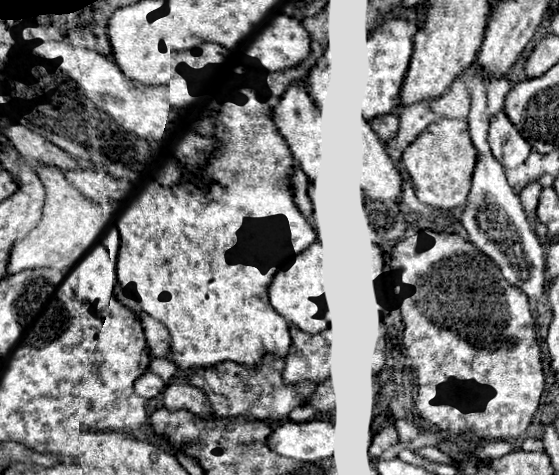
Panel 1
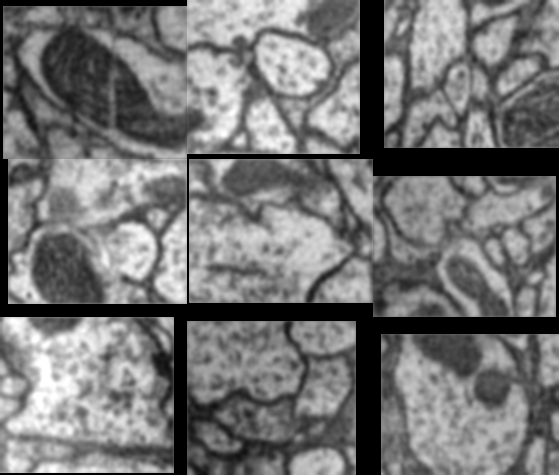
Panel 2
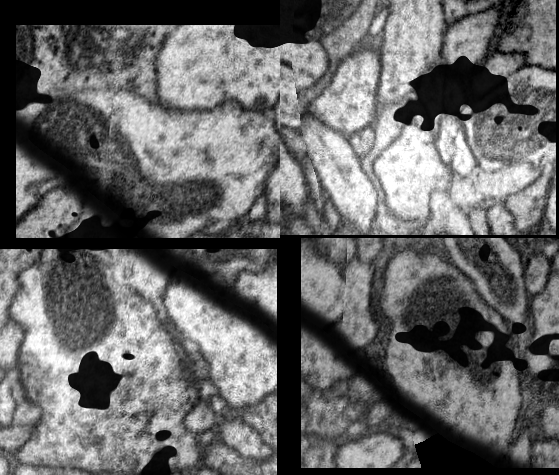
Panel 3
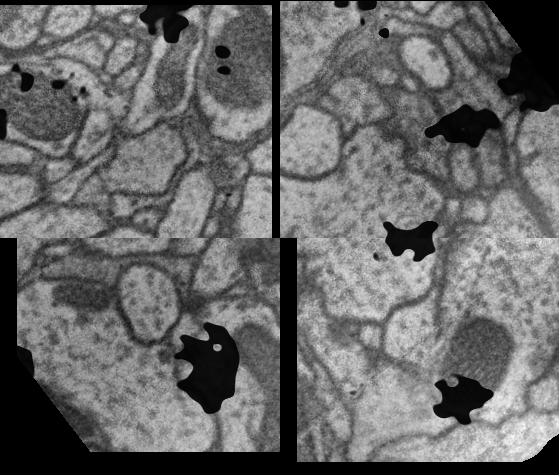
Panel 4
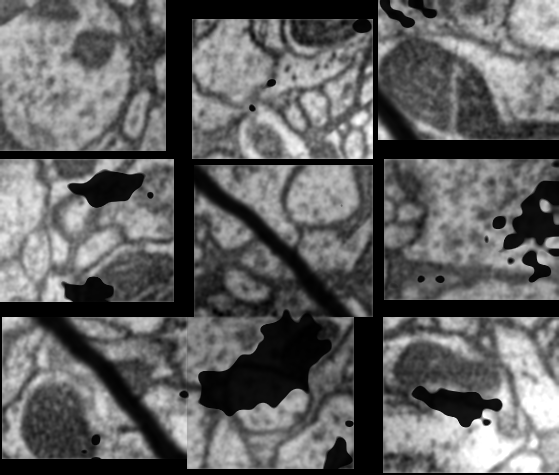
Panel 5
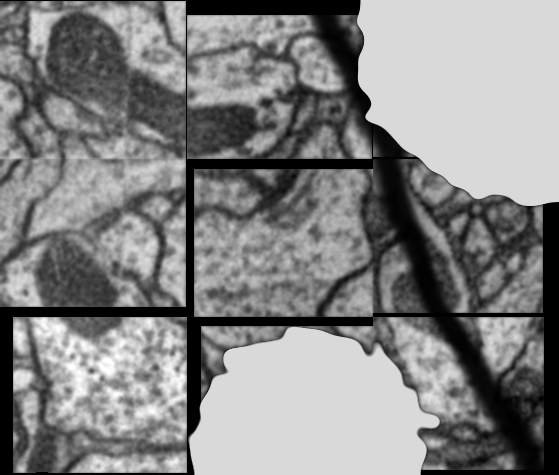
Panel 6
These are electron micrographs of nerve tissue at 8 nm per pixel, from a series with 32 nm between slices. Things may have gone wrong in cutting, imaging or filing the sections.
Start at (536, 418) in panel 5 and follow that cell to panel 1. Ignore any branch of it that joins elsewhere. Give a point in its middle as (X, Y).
(314, 141)

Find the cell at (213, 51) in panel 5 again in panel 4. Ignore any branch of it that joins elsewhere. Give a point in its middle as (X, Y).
(145, 164)

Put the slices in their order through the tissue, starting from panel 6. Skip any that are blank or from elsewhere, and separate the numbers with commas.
6, 1, 4, 3, 2, 5

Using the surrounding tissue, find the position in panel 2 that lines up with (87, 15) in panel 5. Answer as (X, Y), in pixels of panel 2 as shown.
(486, 356)

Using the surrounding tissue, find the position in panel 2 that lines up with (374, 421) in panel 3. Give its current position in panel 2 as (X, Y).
(319, 433)

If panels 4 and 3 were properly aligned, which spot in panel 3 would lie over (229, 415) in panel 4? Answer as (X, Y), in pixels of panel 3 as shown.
(164, 128)

